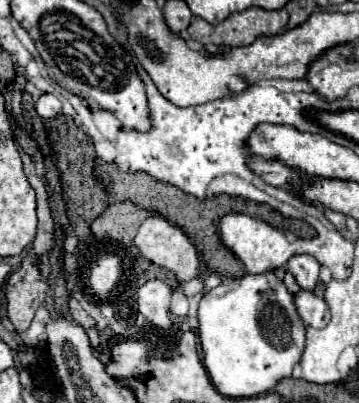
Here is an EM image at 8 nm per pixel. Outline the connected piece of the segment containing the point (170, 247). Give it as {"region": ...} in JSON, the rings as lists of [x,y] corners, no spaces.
{"region":[[[158,214],[148,216],[148,218],[142,222],[142,226],[138,228],[138,234],[136,234],[134,244],[136,244],[136,248],[140,250],[140,254],[146,256],[150,262],[172,270],[172,272],[178,276],[180,282],[186,282],[186,280],[198,276],[200,260],[198,260],[198,252],[196,252],[194,244],[188,240],[188,236],[186,236],[178,226],[170,224],[166,218],[158,216]]]}

